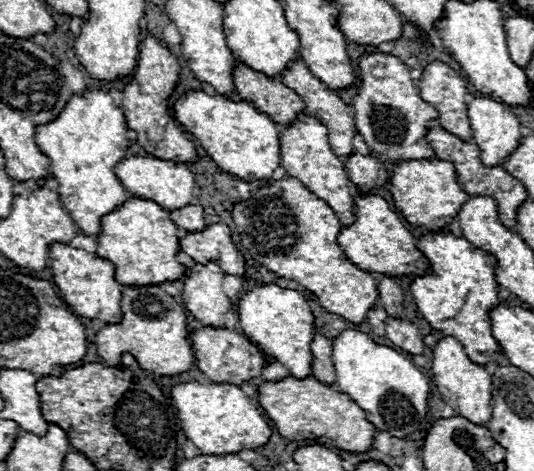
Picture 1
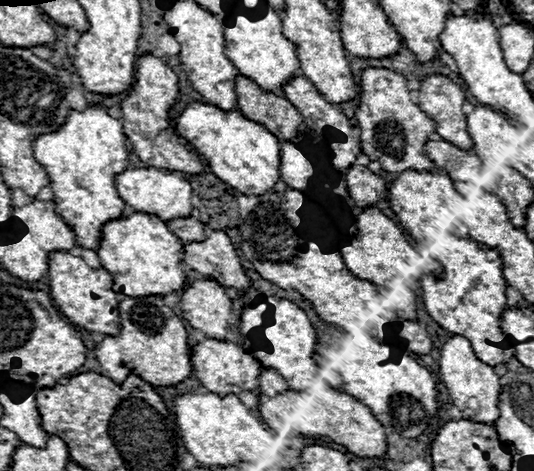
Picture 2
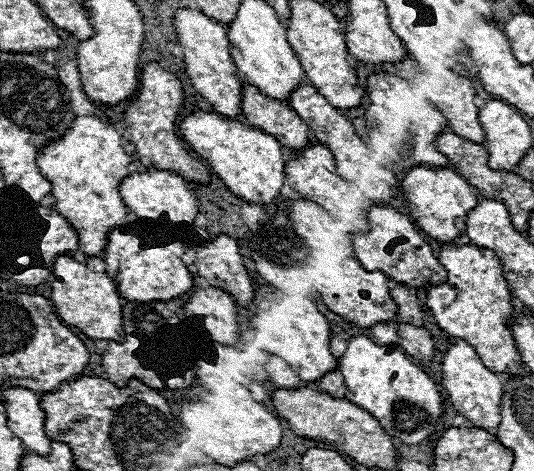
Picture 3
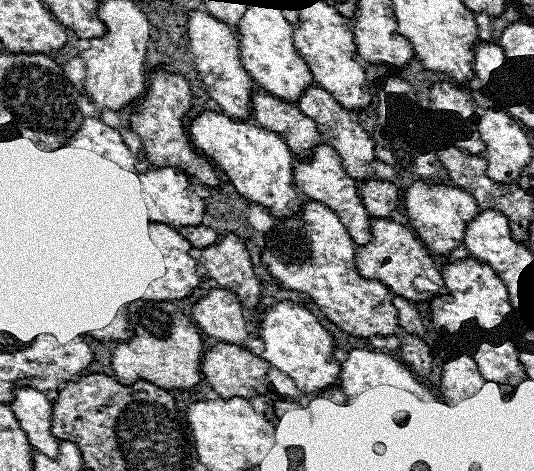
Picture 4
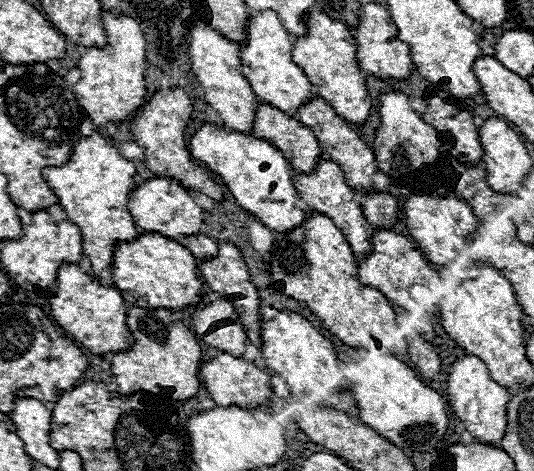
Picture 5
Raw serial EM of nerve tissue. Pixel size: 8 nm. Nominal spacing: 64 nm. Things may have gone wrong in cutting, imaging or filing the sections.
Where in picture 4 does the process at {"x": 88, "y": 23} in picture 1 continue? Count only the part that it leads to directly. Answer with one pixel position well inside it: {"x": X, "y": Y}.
{"x": 115, "y": 75}

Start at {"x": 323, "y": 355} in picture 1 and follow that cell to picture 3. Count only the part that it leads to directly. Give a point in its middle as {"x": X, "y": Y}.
{"x": 332, "y": 383}

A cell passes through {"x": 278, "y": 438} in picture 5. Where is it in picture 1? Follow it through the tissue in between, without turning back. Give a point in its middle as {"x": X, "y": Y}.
{"x": 217, "y": 418}

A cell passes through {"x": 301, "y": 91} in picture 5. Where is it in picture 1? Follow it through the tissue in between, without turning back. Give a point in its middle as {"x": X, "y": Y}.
{"x": 255, "y": 27}

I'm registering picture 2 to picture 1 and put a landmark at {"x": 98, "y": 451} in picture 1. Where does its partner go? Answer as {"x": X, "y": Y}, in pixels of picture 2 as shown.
{"x": 94, "y": 457}

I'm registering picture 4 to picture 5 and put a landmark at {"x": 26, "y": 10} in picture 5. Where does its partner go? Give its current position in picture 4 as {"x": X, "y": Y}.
{"x": 30, "y": 6}

